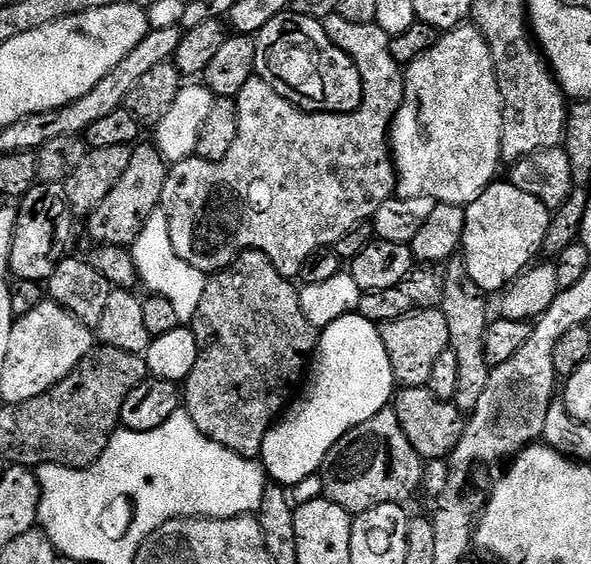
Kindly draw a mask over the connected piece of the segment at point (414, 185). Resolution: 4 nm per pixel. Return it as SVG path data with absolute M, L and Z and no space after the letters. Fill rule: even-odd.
M461 24L455 30L441 33L436 43L426 53L418 56L413 62L407 63L404 70L404 103L400 105L400 111L392 119L390 131L390 157L396 167L396 194L401 198L413 198L414 196L430 196L437 202L454 204L455 206L468 207L486 187L497 181L496 169L502 166L500 156L500 140L502 138L502 96L498 92L498 80L494 72L494 60L490 56L490 48L482 36L482 32L472 24Z

